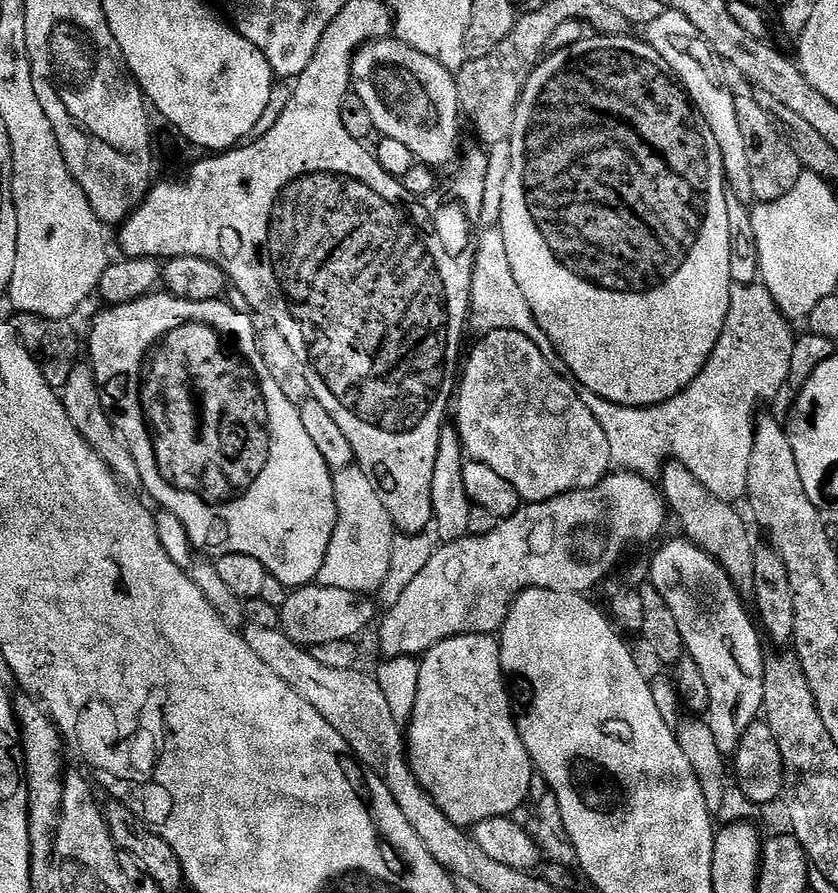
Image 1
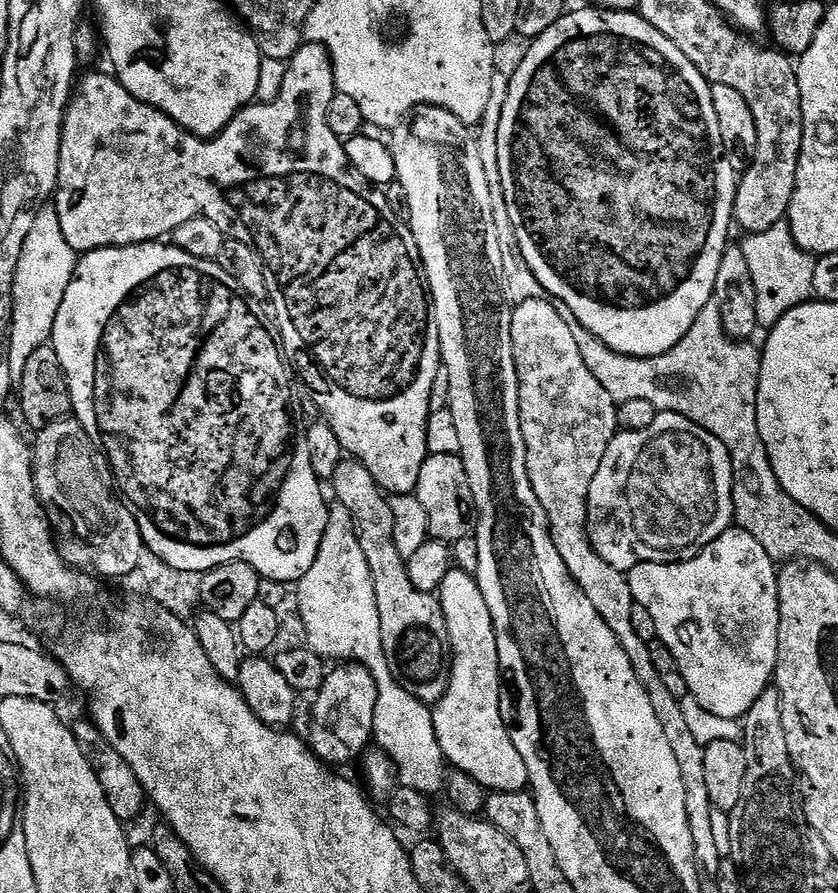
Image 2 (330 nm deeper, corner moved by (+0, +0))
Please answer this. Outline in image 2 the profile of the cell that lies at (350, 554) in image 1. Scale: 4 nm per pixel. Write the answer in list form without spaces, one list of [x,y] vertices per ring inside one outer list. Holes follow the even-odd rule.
[[[338,502],[329,507],[326,530],[322,534],[322,546],[318,546],[318,558],[314,558],[314,566],[310,566],[310,570],[306,570],[306,574],[295,585],[294,604],[295,600],[300,607],[300,624],[304,627],[305,638],[308,639],[305,640],[307,647],[311,648],[314,654],[318,654],[325,662],[351,662],[370,670],[378,686],[378,706],[374,706],[374,744],[395,764],[399,787],[418,790],[429,798],[435,797],[435,792],[443,793],[446,761],[442,746],[438,746],[438,734],[434,734],[432,708],[411,696],[390,670],[390,662],[382,646],[382,618],[378,618],[378,598],[374,594],[370,566],[354,530],[350,510],[346,510],[346,506]]]

